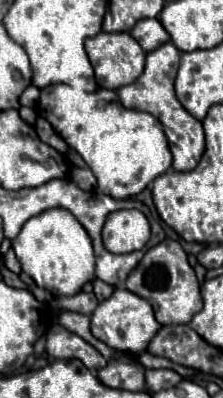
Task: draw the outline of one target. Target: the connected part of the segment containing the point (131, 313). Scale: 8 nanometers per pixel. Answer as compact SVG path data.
M116 289L110 299L102 301L96 307L90 321L92 321L92 335L96 339L104 341L112 349L130 351L130 353L144 353L148 343L160 329L160 323L154 319L152 305L148 305L148 301L144 301L142 297L134 295L128 289Z

